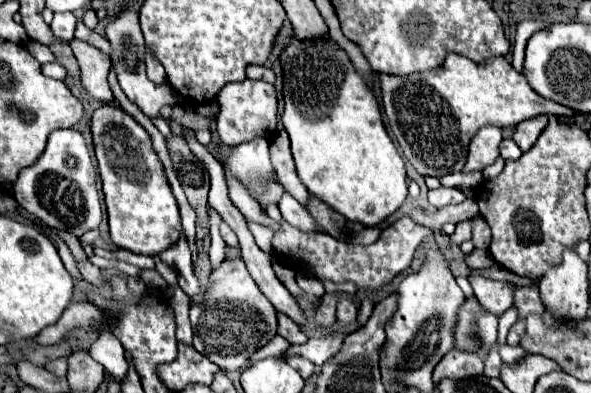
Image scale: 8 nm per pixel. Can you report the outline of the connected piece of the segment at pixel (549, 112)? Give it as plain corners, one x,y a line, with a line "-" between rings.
449,54
445,64
429,70
429,72
417,72
409,76
391,76
379,72
381,92
383,92
383,108
389,118
389,126
403,150
403,154
409,158
413,168
421,176
443,176
447,172
461,172
467,156
467,146
475,132
481,126
517,126
519,122
533,118
533,116
573,116
575,112
567,106
555,104
553,100
547,100
539,96
531,86
527,84
525,76
519,74
503,56
489,58
483,64
477,64
461,54

